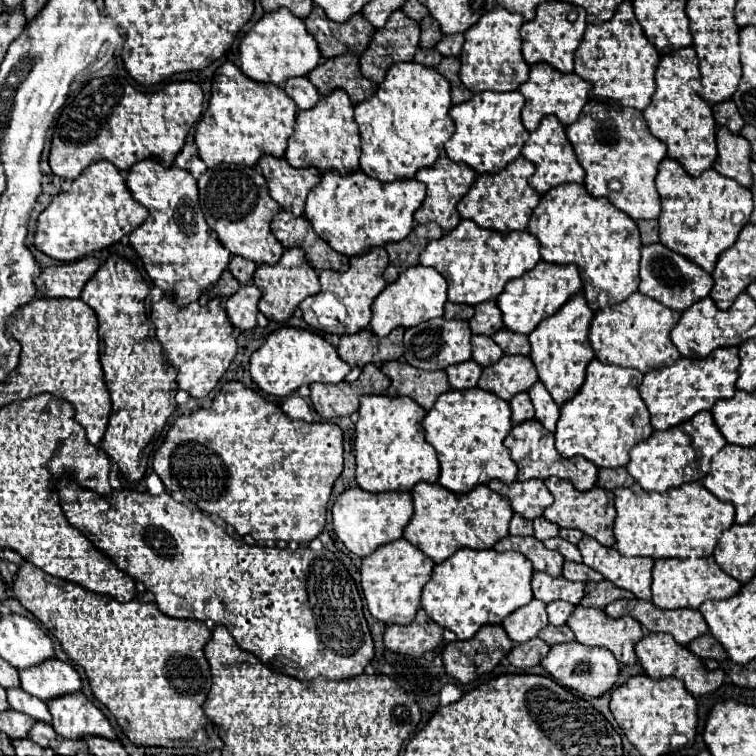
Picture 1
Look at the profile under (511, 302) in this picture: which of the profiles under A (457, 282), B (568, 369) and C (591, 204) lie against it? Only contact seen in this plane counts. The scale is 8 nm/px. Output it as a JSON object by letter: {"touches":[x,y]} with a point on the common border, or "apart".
{"A":{"touches":[517,277]},"B":{"touches":[555,312]},"C":{"touches":[567,264]}}

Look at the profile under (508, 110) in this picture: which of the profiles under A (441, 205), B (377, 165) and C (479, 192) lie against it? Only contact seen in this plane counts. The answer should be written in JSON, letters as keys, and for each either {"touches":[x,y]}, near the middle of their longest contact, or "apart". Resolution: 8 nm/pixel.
{"A":{"touches":[461,162]},"B":{"touches":[453,125]},"C":{"touches":[500,170]}}

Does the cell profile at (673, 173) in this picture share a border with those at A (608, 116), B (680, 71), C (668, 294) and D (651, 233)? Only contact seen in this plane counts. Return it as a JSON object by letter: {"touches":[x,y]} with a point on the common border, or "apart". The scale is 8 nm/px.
{"A":{"touches":[656,187]},"B":{"touches":[685,170]},"C":{"touches":[684,257]},"D":{"touches":[658,231]}}

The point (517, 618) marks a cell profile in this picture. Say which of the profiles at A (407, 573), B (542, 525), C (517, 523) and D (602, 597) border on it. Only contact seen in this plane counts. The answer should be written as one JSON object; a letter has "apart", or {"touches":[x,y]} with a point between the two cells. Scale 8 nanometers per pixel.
{"A":"apart","B":"apart","C":"apart","D":"apart"}

